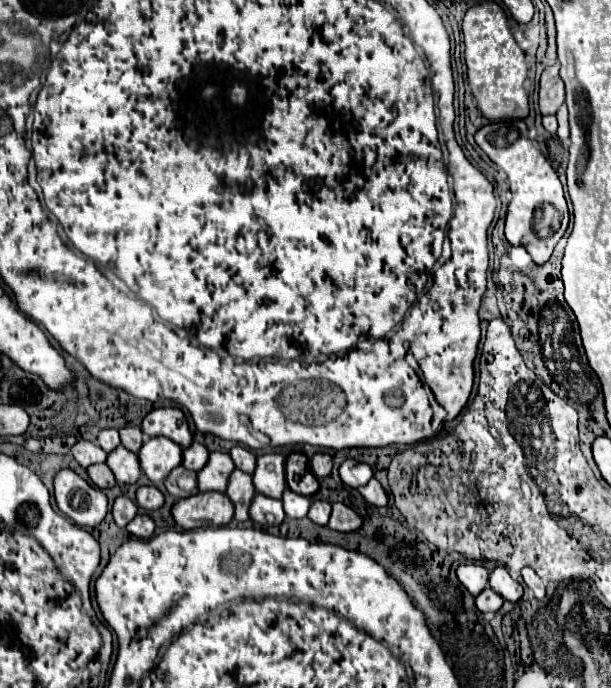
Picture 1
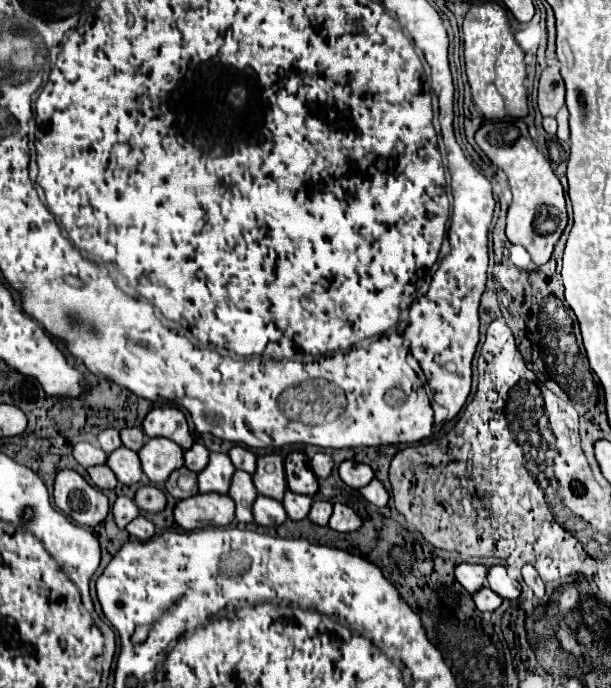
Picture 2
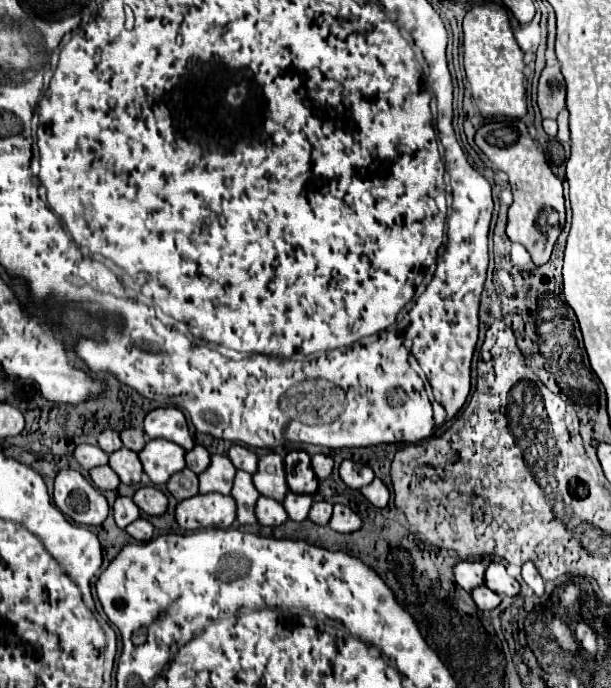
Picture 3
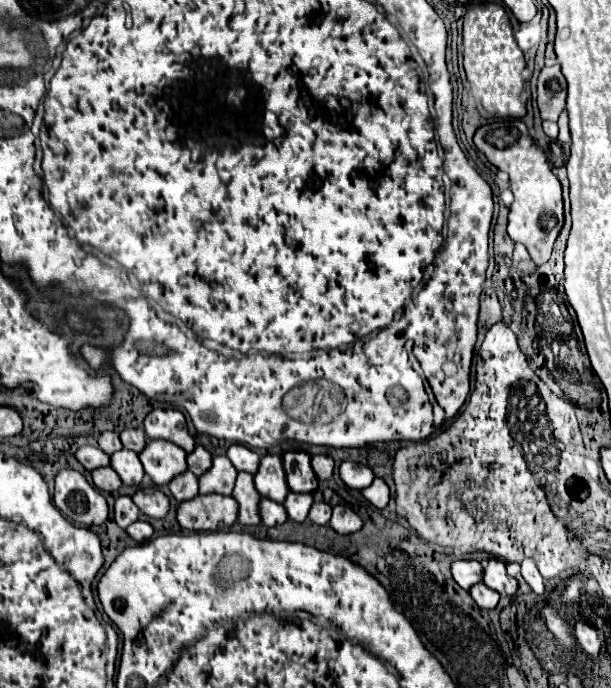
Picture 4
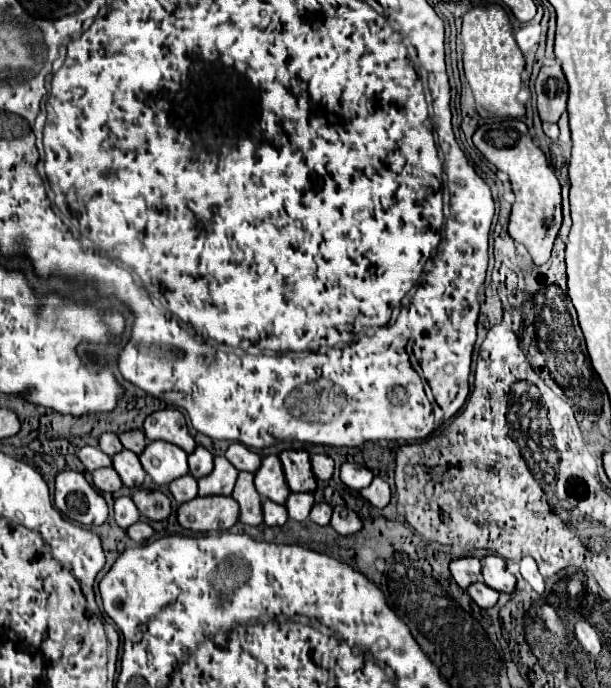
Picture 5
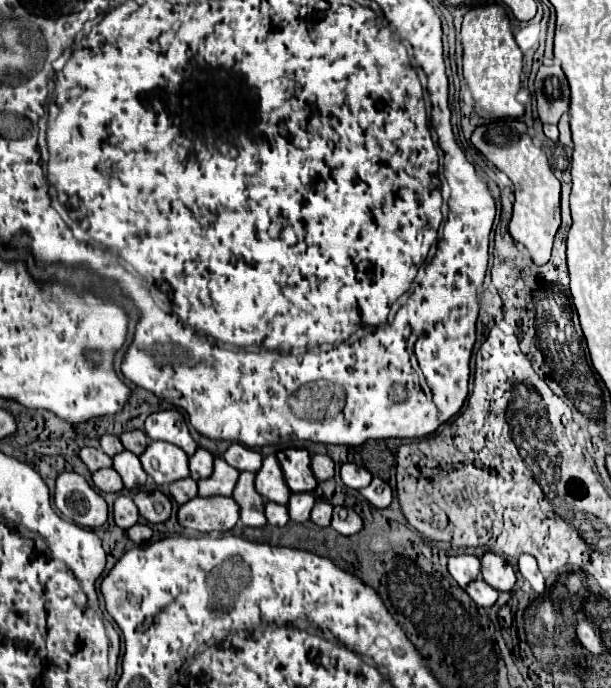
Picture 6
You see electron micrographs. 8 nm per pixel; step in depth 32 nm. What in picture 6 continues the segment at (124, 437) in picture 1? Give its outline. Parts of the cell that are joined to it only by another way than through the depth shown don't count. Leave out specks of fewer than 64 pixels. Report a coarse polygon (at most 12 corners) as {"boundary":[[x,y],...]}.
{"boundary":[[142,430],[120,436],[124,448],[136,456],[146,450],[148,436]]}

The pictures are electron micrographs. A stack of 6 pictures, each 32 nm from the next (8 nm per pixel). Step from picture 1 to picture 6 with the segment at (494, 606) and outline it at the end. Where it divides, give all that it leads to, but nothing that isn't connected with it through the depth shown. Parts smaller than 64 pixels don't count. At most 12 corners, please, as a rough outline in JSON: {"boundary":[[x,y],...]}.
{"boundary":[[484,580],[470,582],[466,592],[482,608],[498,600]]}

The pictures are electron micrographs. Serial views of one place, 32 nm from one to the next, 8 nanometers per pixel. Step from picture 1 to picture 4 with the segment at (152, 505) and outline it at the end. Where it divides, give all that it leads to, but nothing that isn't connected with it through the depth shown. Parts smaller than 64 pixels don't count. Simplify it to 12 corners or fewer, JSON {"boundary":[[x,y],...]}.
{"boundary":[[140,488],[132,500],[150,518],[164,518],[168,496],[158,488]]}

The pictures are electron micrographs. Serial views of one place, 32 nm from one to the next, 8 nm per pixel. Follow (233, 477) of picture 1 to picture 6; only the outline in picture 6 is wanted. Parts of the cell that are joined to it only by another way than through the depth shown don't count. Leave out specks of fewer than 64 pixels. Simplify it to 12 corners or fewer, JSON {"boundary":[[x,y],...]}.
{"boundary":[[240,472],[232,498],[246,526],[264,526],[254,474]]}

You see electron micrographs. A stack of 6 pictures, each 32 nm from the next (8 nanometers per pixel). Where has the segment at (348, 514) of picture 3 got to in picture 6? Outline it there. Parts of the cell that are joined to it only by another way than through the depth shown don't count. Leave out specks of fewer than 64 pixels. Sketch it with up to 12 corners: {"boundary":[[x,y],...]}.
{"boundary":[[336,506],[330,526],[342,536],[362,530],[352,508]]}

